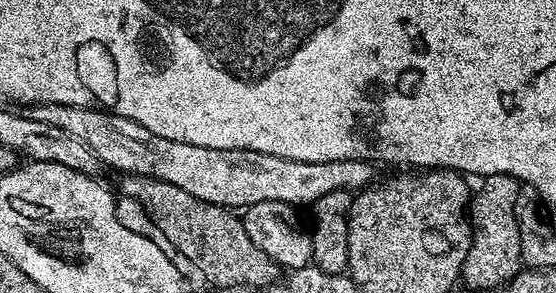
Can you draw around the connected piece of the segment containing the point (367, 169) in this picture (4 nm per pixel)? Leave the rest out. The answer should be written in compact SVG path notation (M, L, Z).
M33 104L27 109L30 120L50 122L50 126L58 126L58 130L66 130L86 142L96 155L101 165L117 168L120 174L148 175L150 178L162 179L186 190L195 198L206 202L220 204L231 210L243 210L250 204L277 200L293 206L310 206L322 194L330 194L330 190L363 190L373 183L373 165L366 160L339 160L338 162L298 162L290 158L278 158L274 154L262 154L254 150L210 150L206 146L190 146L186 142L170 142L170 138L158 138L146 126L138 126L130 118L122 118L117 112L110 112L103 107L83 108L82 106L62 106L61 104Z

